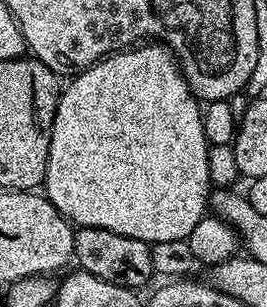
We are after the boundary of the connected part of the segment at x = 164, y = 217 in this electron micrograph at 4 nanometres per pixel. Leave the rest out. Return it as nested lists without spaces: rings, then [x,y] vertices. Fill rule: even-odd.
[[[137,43],[127,49],[108,54],[101,61],[93,63],[88,69],[81,69],[69,81],[72,82],[63,86],[52,124],[50,155],[46,163],[46,175],[42,186],[48,202],[63,217],[67,217],[69,222],[80,227],[104,228],[106,231],[130,236],[147,243],[166,239],[186,239],[190,235],[190,231],[194,231],[195,225],[206,216],[206,210],[210,205],[210,186],[212,185],[208,166],[210,146],[202,129],[204,115],[201,102],[190,91],[175,53],[163,43]]]

